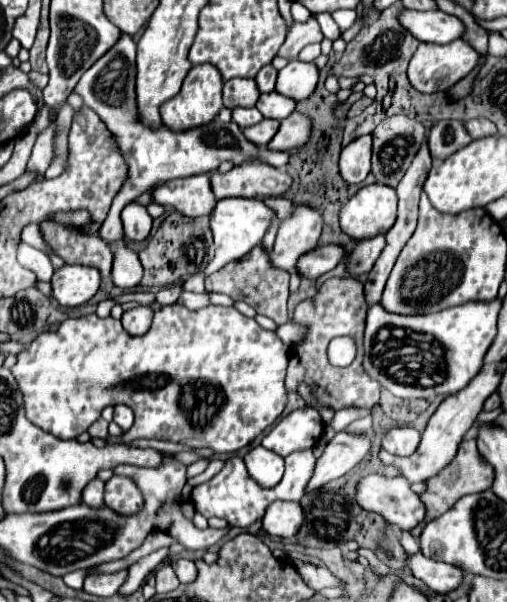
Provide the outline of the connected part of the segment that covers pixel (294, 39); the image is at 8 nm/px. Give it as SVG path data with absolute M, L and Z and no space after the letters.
M311 17L307 23L293 23L293 27L287 33L285 43L279 49L279 57L285 59L297 59L299 51L309 45L309 43L321 43L323 33L315 21L315 17Z

